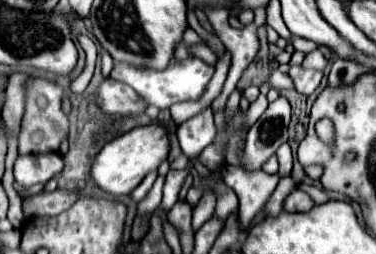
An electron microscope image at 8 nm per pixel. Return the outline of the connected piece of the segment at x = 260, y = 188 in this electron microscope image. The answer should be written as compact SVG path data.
M225 164L221 168L223 182L231 188L239 198L239 230L245 232L251 220L261 212L267 198L275 190L281 176L265 174L263 170L249 172L241 166Z

